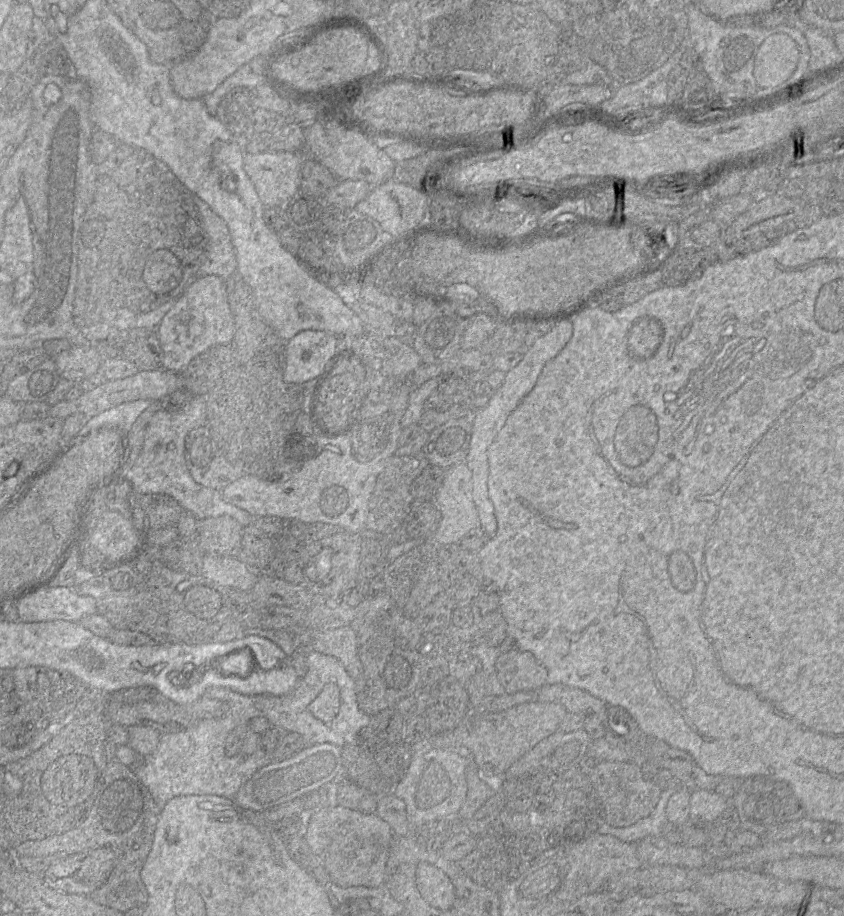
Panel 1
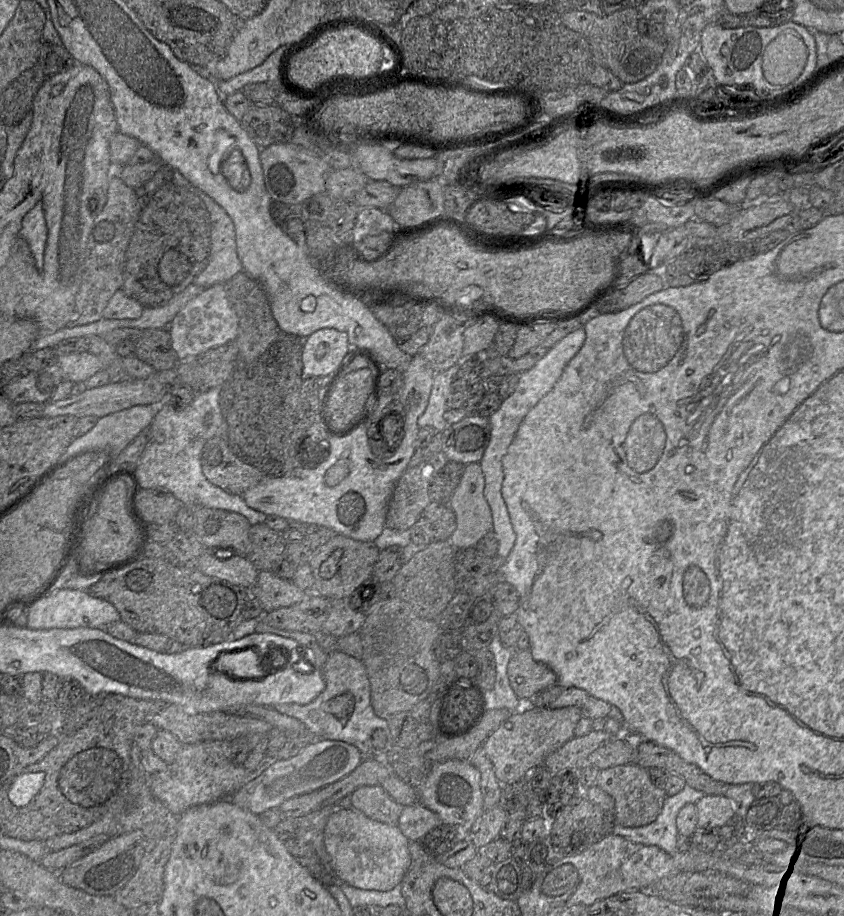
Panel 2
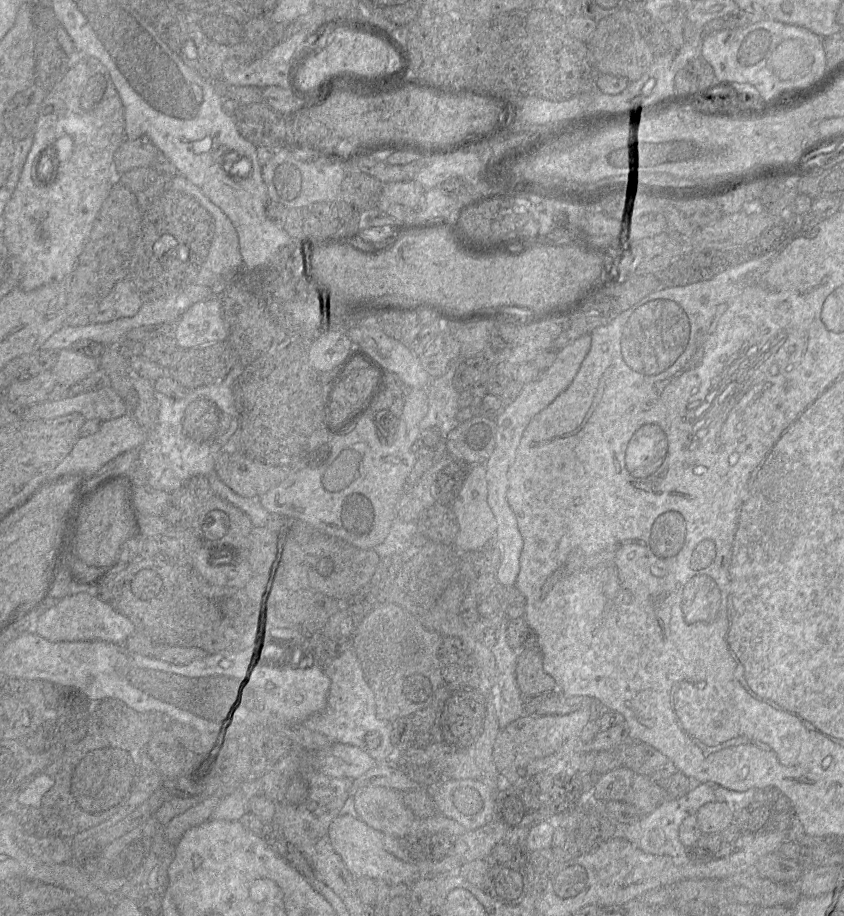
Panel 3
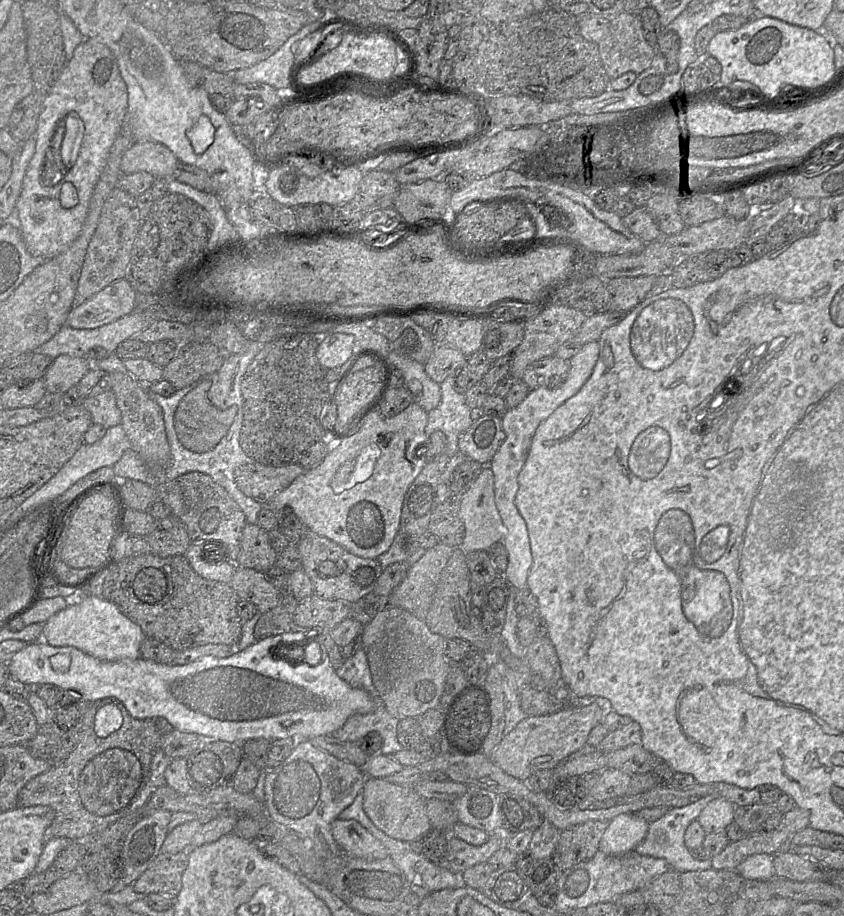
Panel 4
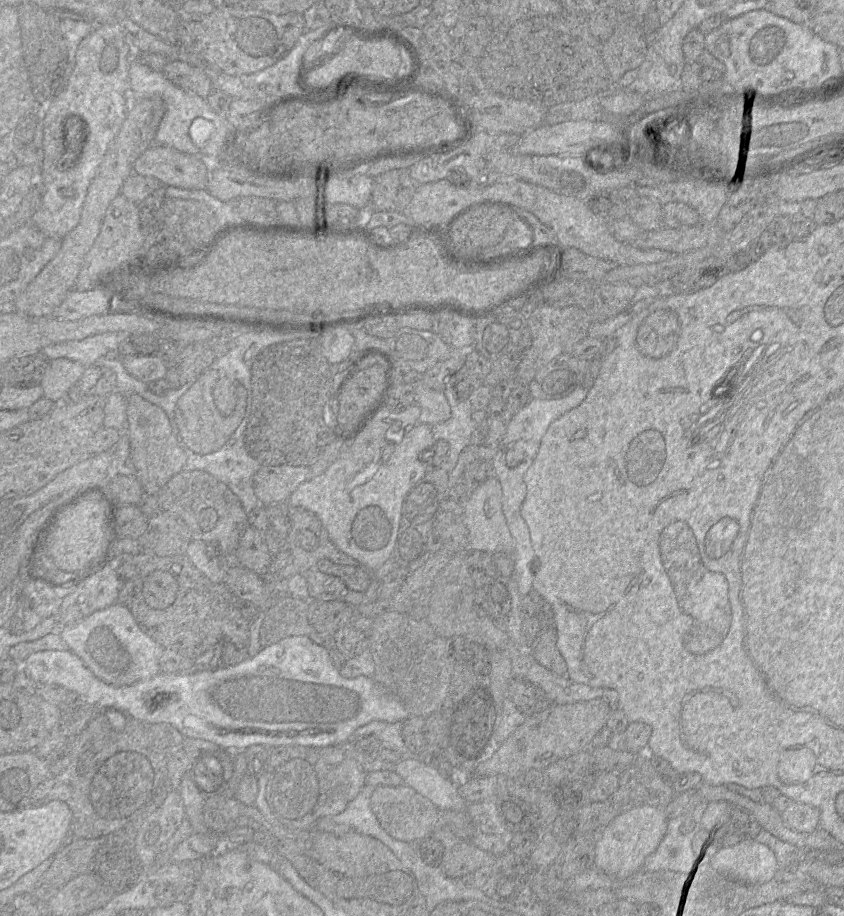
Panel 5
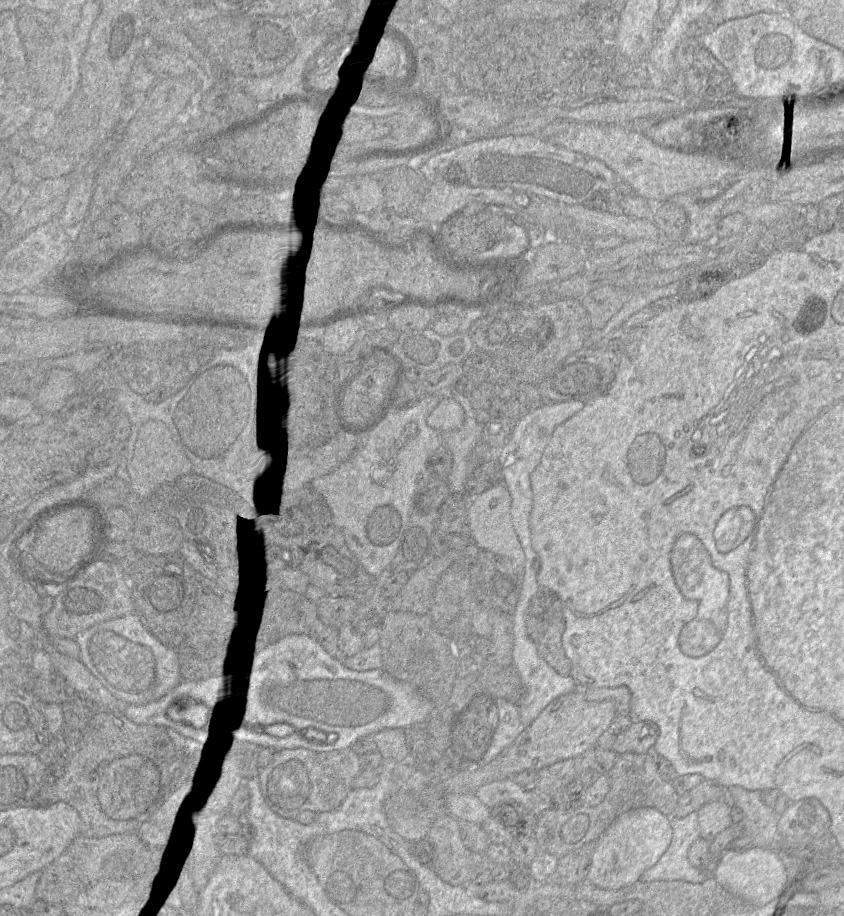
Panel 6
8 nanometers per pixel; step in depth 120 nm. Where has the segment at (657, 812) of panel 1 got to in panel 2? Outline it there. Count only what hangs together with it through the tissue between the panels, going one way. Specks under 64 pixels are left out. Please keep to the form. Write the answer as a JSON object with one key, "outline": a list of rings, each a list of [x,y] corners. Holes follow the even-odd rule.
{"outline":[[[686,785],[679,793],[666,797],[660,814],[653,822],[635,828],[617,825],[612,835],[623,837],[636,844],[655,846],[673,855],[678,852],[676,819],[679,811],[686,804],[695,804],[705,795]]]}

